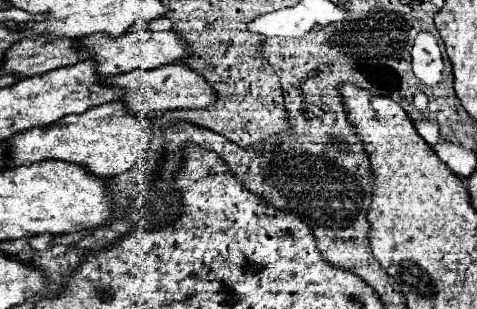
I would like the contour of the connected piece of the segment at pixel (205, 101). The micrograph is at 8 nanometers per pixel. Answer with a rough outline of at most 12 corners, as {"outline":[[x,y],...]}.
{"outline":[[184,63],[104,77],[136,115],[200,109],[216,95]]}

